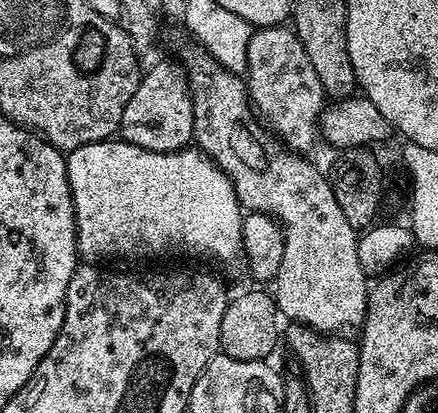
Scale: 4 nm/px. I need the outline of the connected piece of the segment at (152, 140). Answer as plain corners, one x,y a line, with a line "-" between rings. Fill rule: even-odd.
161,60
142,73
133,98
129,98
129,106
125,106
125,114
121,114
118,135
145,150
179,152
192,143
195,135
191,87
187,85
182,63

